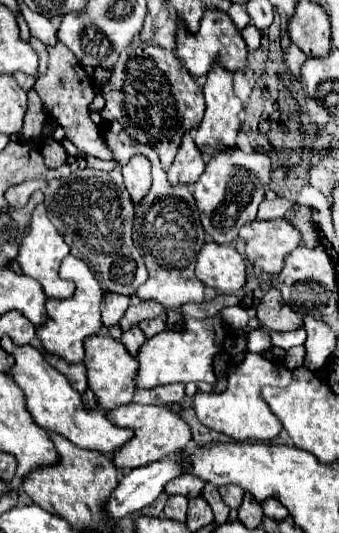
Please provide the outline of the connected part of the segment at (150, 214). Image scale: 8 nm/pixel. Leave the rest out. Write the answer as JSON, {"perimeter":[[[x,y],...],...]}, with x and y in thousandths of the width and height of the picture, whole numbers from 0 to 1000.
{"perimeter":[[[460,287],[431,291],[448,302],[448,355],[401,385],[395,403],[395,456],[419,471],[437,527],[401,546],[413,561],[448,561],[478,568],[490,580],[525,580],[543,568],[596,568],[602,535],[572,516],[578,478],[608,456],[608,441],[590,418],[590,403],[572,370],[555,351],[507,351],[490,336],[490,321],[472,313]]]}

